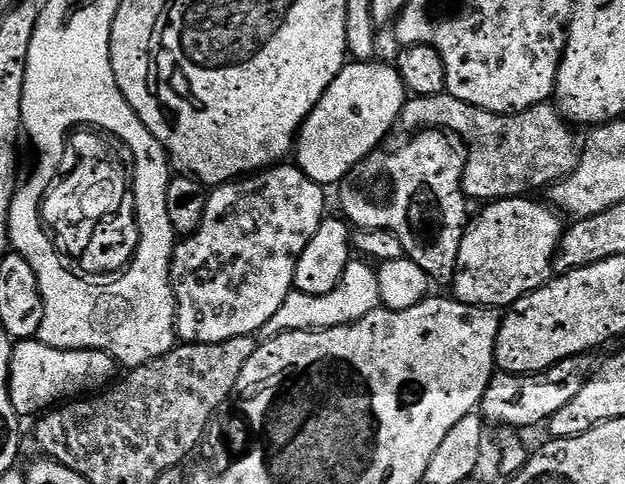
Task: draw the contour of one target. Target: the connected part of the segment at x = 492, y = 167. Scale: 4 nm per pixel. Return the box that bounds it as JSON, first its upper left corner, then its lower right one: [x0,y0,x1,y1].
[399,93,579,201]

